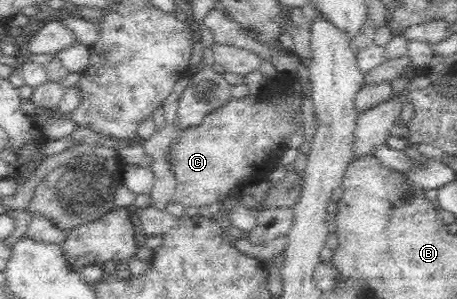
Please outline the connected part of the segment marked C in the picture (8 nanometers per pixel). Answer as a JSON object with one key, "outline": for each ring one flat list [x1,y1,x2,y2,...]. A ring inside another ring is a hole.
{"outline":[[282,92,278,96,276,105,269,105,273,100,259,100,257,95,249,94,249,98,235,98,229,100,227,104,211,111,199,123,199,126,189,127,179,131,177,140,173,144,172,166,175,173,176,187,172,196,172,202,181,204,184,208,194,206,201,208,212,202,221,202,230,195,233,188,237,188,245,180,263,180,266,176,273,176,274,167,278,164,279,158,289,148,290,137,297,130,297,122,294,119,294,109,289,103,287,92]]}

